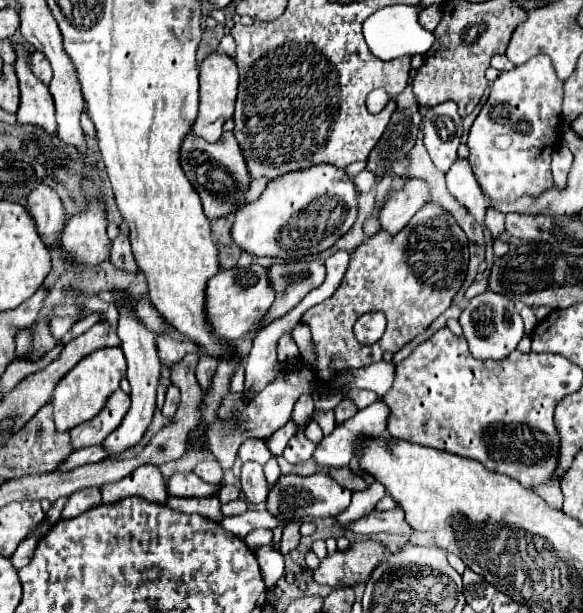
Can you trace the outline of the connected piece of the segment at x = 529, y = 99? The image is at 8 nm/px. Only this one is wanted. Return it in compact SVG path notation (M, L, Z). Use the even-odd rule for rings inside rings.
M545 54L533 56L529 62L503 72L493 84L491 94L479 116L475 118L469 132L469 164L483 190L483 194L495 202L515 202L521 196L539 198L543 192L553 188L551 176L551 156L561 140L561 102L563 102L563 82L557 78L553 64Z

